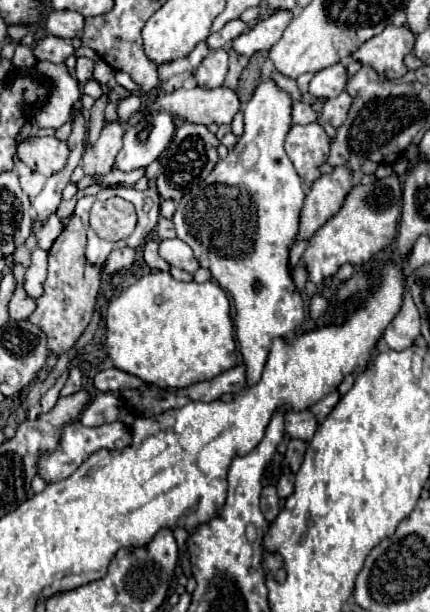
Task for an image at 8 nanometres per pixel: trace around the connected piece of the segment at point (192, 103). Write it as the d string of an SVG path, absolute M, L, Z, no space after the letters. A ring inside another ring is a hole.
M178 88L170 94L164 94L164 96L158 96L154 98L146 108L144 108L144 114L160 114L160 112L166 112L166 114L172 114L174 118L180 118L184 122L190 122L190 124L204 124L204 126L220 126L220 124L230 124L234 114L240 110L240 100L238 96L234 94L234 90L230 88L216 88L216 90L202 90L202 88L192 88L192 90L186 90L186 88Z

